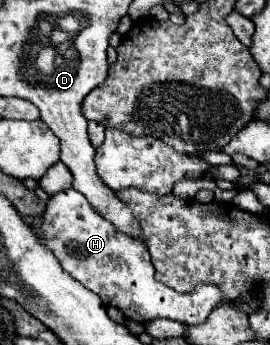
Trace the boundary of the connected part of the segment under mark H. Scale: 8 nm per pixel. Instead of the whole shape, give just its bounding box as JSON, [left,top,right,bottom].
[40,188,224,326]

